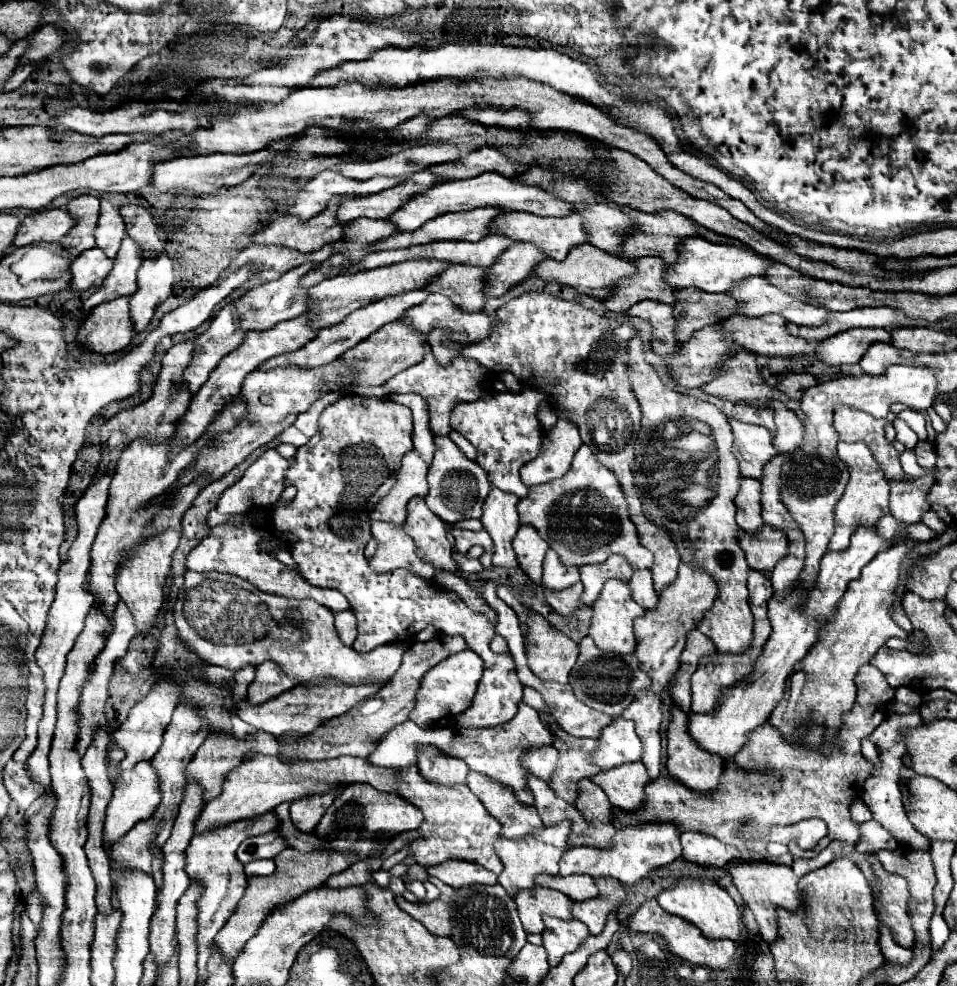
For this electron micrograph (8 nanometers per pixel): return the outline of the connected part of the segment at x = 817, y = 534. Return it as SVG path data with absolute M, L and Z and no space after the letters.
M892 365L888 367L886 375L860 375L860 377L840 377L828 383L818 383L812 389L806 389L800 399L800 411L804 415L804 433L802 449L790 453L790 457L782 465L782 503L790 509L794 521L802 529L806 537L806 561L800 573L806 585L814 581L814 573L818 573L818 561L828 551L830 537L834 533L834 505L840 501L846 481L850 479L846 465L838 461L836 443L838 433L834 429L834 409L838 405L854 407L860 411L868 411L874 417L886 417L890 405L904 403L910 409L928 409L934 395L936 379L930 369L922 367L906 367L906 365Z

